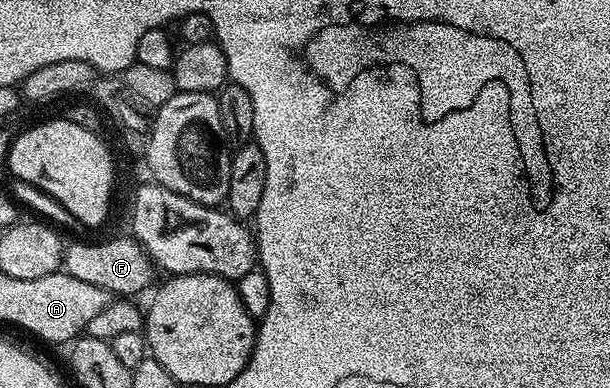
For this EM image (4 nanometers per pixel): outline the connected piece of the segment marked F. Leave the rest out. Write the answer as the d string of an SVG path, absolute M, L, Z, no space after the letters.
M131 235L112 237L109 241L76 241L73 245L71 242L64 250L62 269L63 272L69 273L72 279L82 279L82 283L94 283L94 287L102 287L109 295L115 295L120 299L135 298L135 293L142 292L155 277L158 277L158 270L152 258Z

